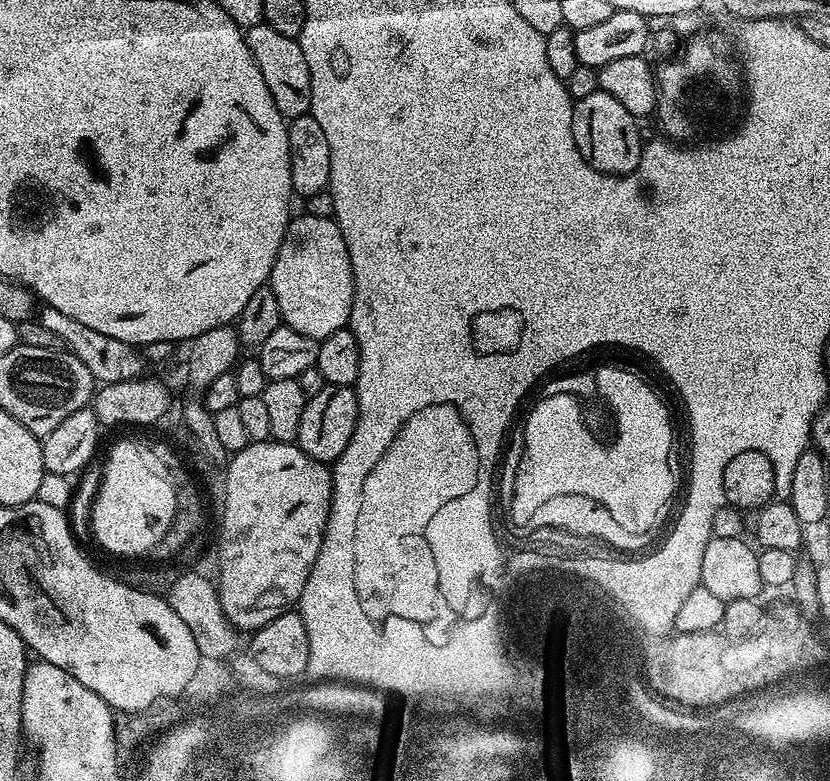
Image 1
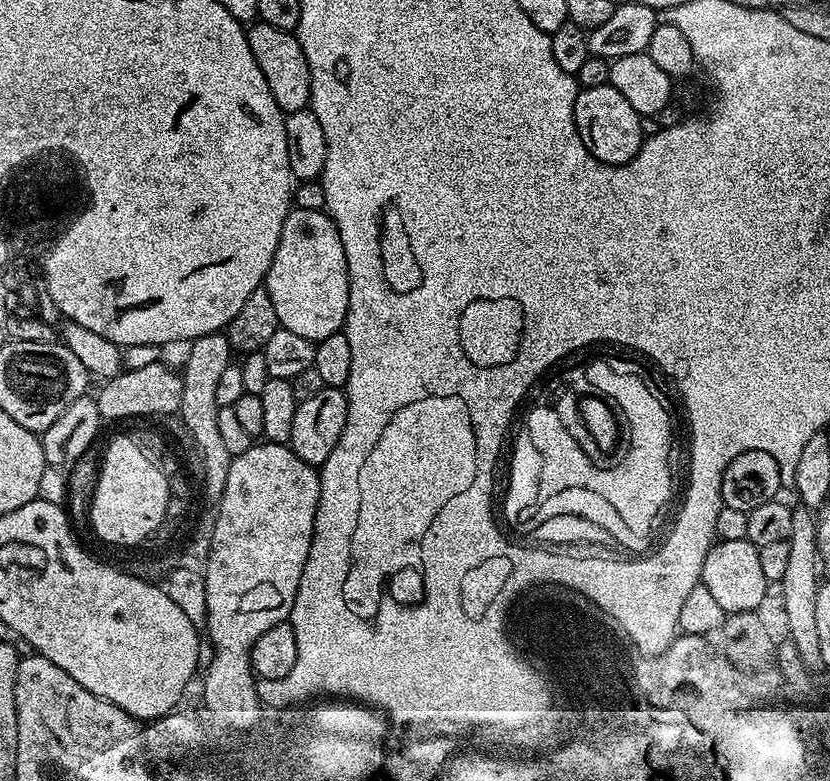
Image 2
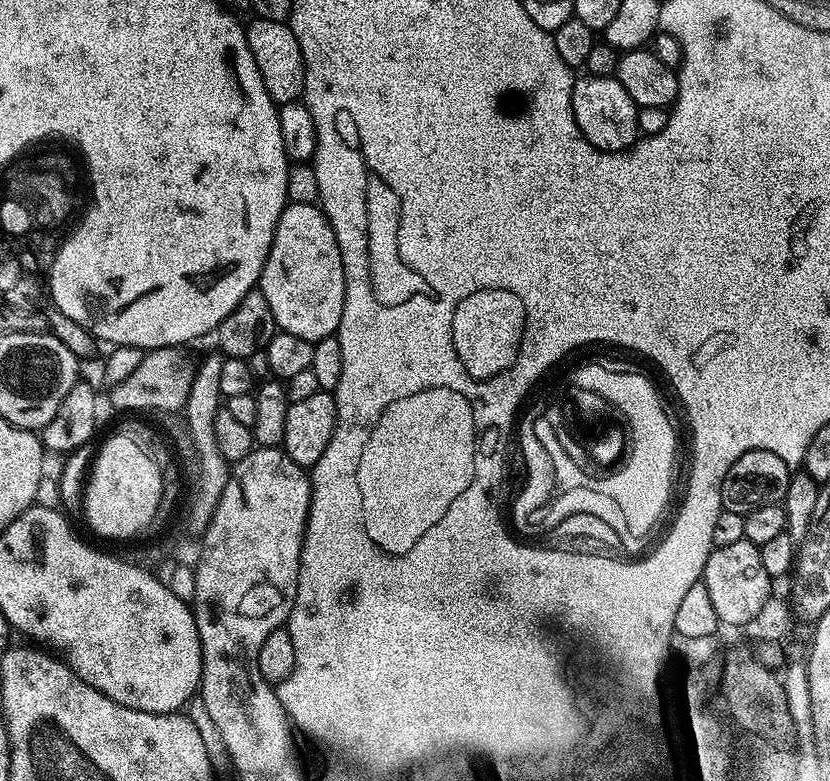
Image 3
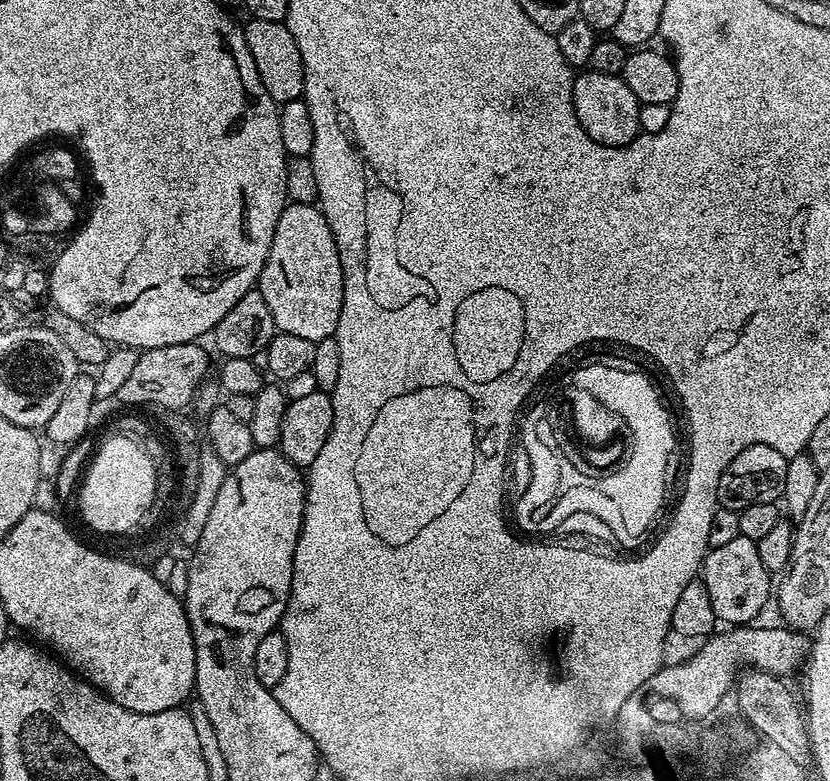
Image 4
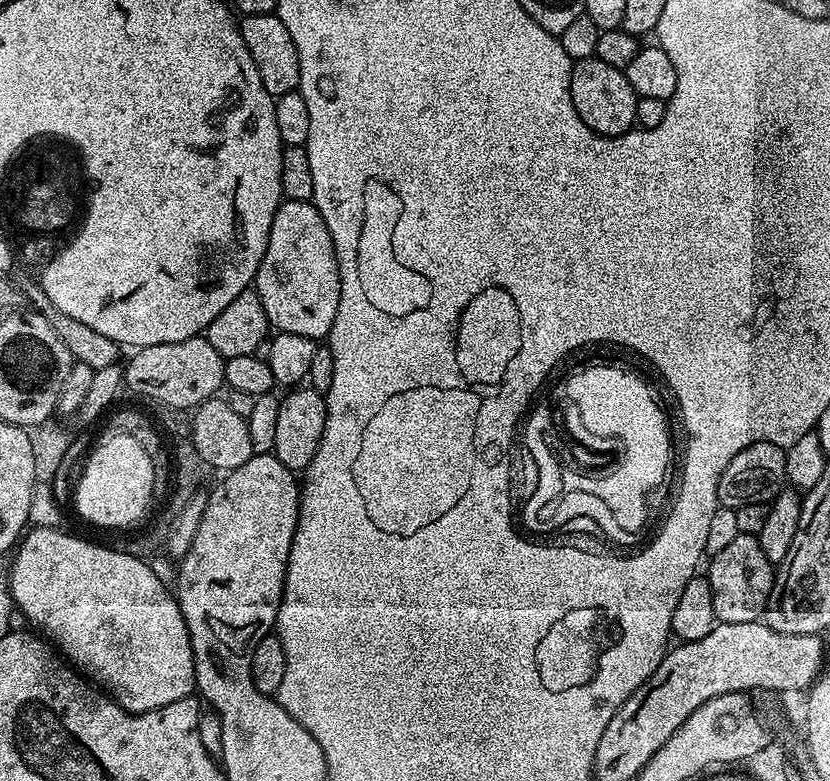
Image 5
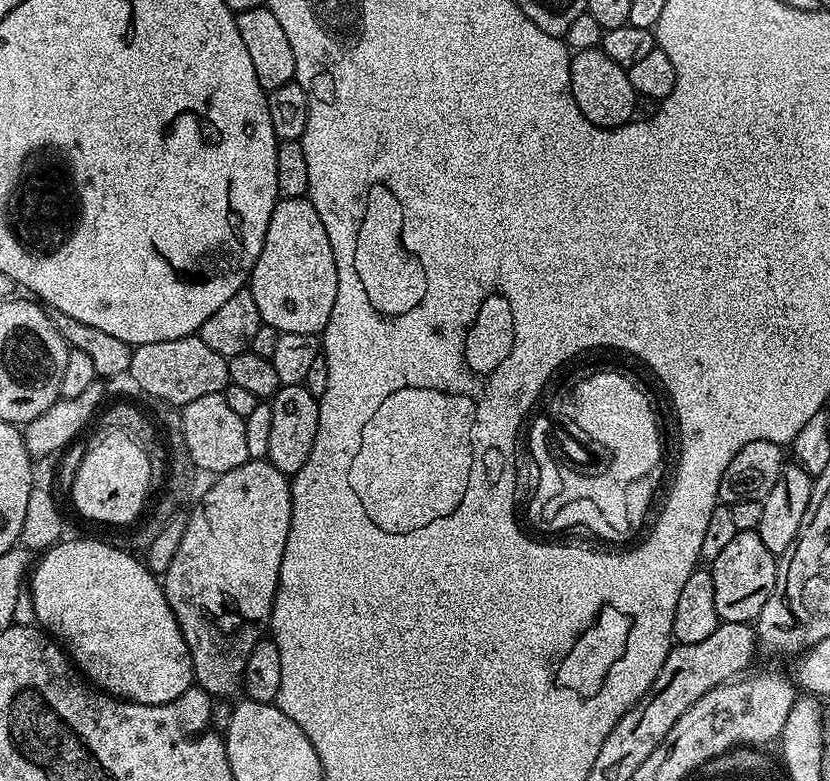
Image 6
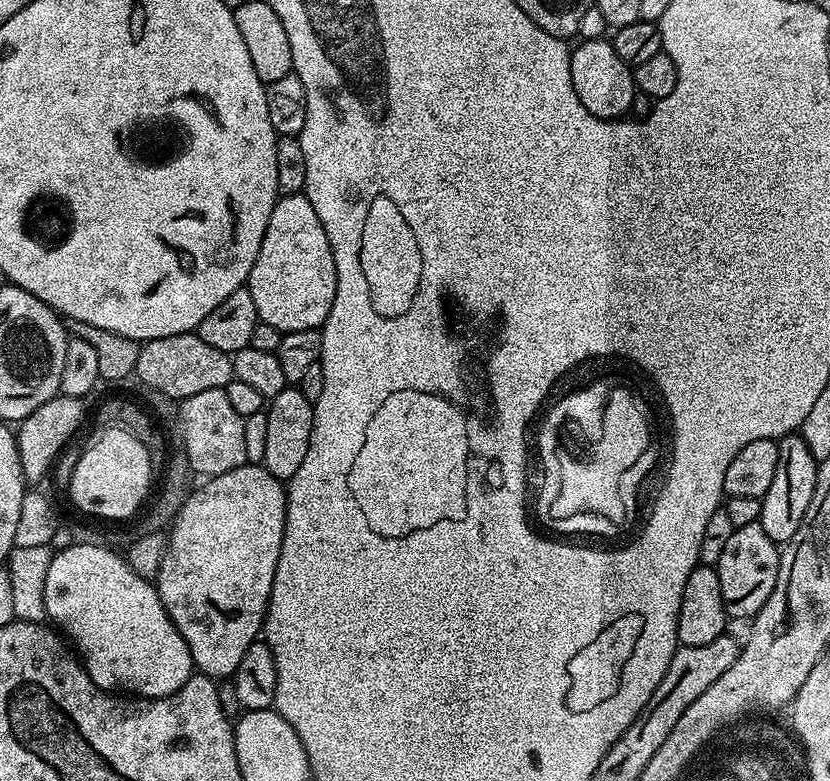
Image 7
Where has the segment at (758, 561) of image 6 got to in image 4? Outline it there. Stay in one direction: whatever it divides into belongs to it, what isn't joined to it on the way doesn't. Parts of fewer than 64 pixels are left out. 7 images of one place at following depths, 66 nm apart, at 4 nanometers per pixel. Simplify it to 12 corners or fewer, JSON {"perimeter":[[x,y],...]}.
{"perimeter":[[755,540],[709,548],[717,621],[748,626],[774,592]]}

